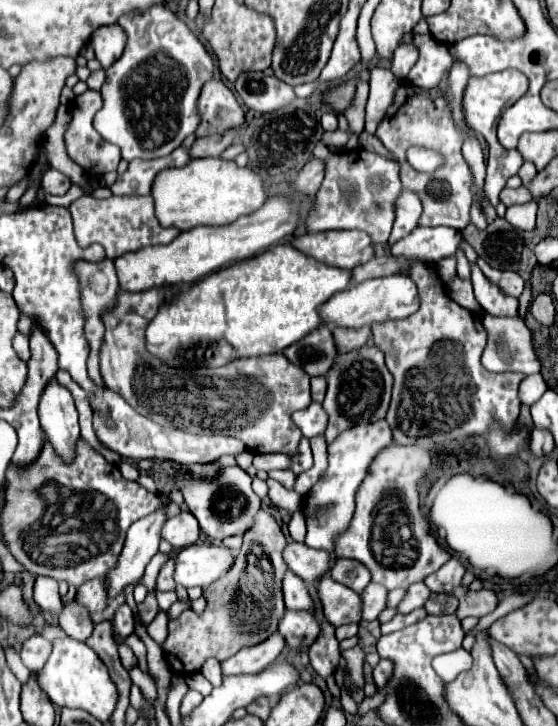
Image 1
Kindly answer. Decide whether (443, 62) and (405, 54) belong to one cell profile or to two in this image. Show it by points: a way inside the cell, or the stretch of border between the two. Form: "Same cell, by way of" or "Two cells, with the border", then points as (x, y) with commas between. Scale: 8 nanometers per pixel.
Two cells, with the border (403, 45), (417, 45), (417, 48), (419, 48), (419, 59), (415, 66), (409, 72), (406, 82)

